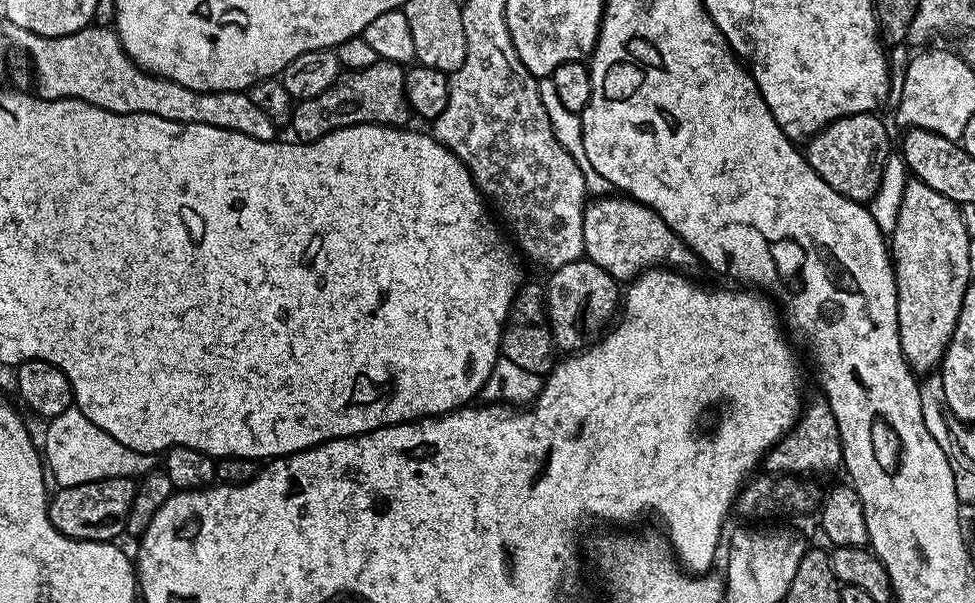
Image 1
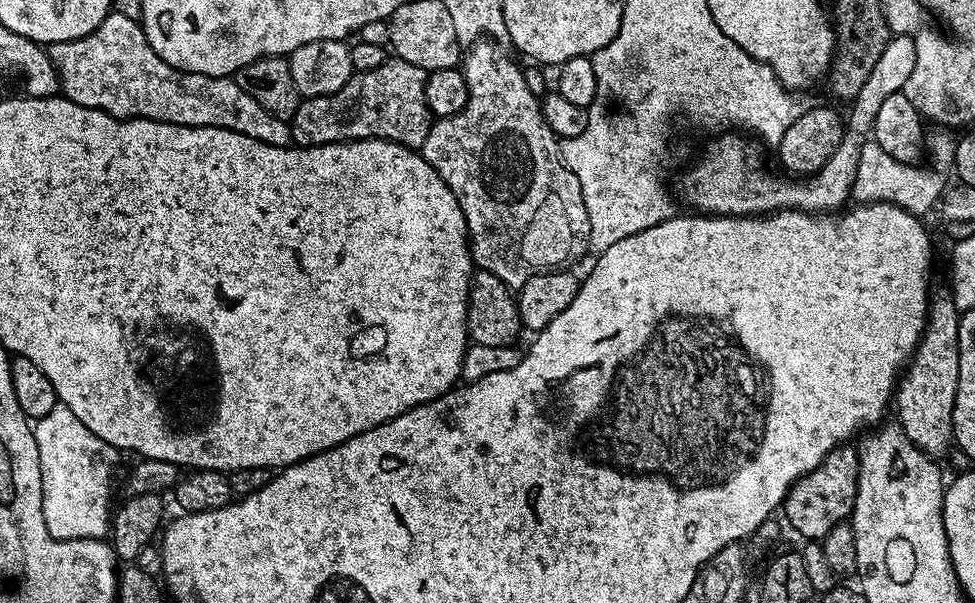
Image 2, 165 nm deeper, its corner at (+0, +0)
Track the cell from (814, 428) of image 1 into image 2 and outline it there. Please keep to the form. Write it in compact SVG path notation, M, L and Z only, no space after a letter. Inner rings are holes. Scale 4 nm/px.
M837 446L822 458L814 470L793 482L790 491L784 495L782 513L788 524L801 536L804 542L823 541L834 526L845 523L852 515L858 494L858 474L860 473L860 454L855 447Z

